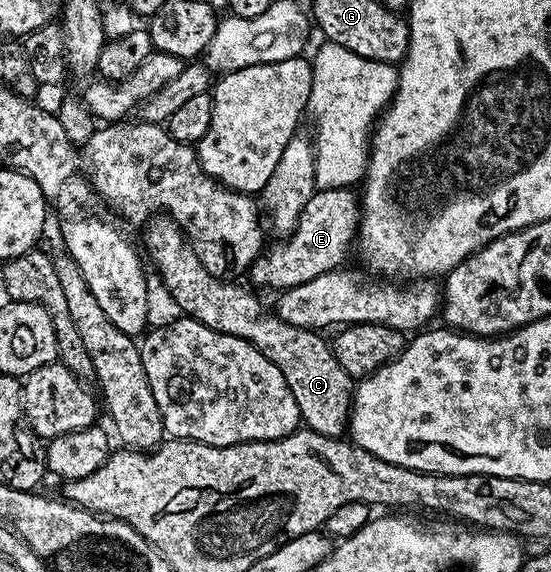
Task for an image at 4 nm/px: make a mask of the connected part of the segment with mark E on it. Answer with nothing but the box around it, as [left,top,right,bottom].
[251,188,362,291]

